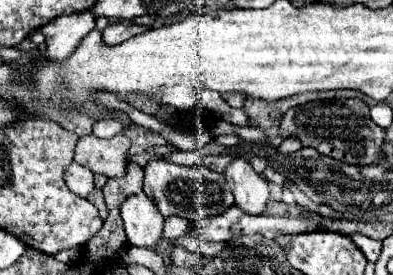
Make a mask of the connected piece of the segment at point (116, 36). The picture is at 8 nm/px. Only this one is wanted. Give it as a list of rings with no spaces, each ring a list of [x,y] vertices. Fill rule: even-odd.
[[[122,22],[122,24],[108,24],[104,28],[104,32],[102,32],[102,42],[106,42],[108,46],[116,46],[116,44],[122,44],[122,42],[130,40],[136,34],[146,32],[146,30],[148,28],[144,28],[144,26],[126,24],[126,22]]]

